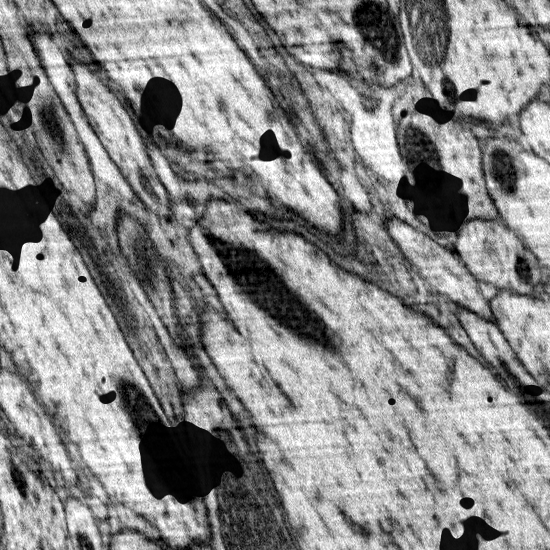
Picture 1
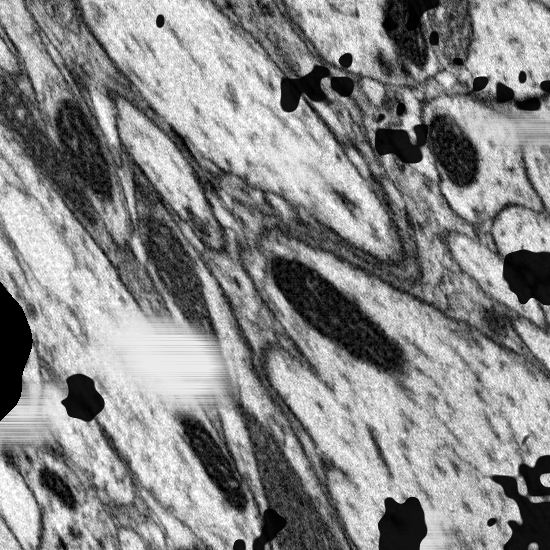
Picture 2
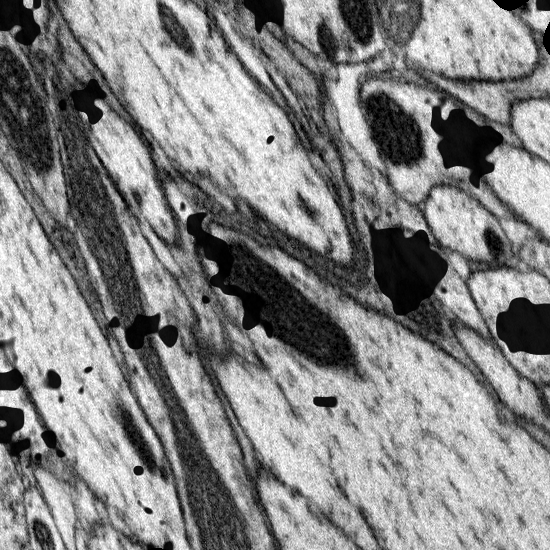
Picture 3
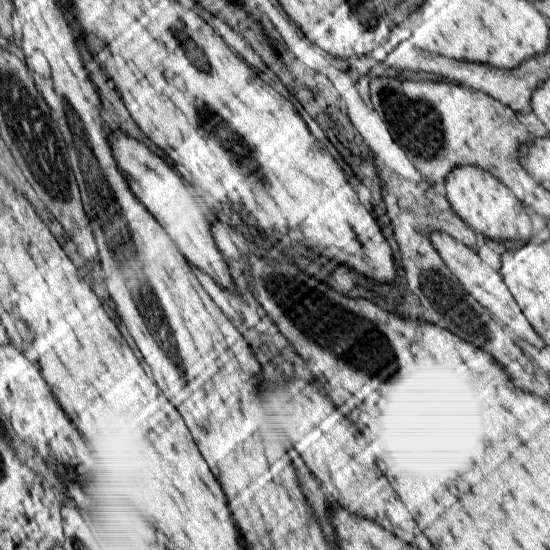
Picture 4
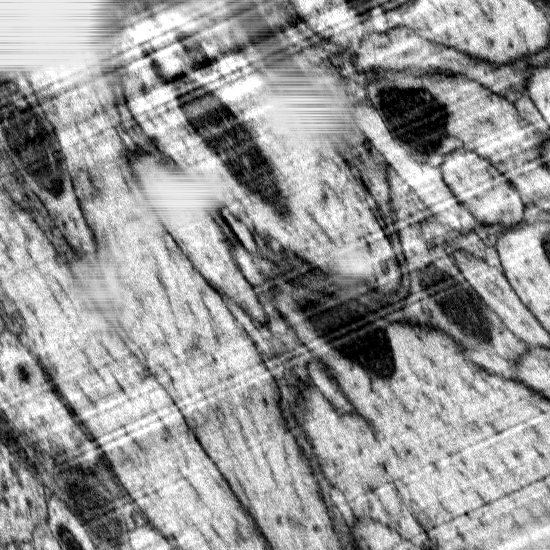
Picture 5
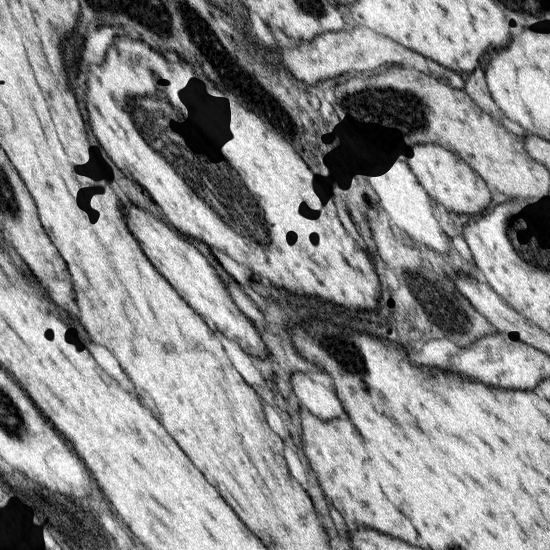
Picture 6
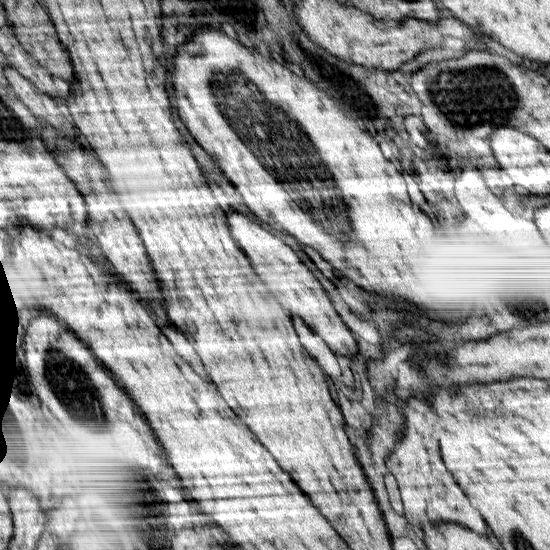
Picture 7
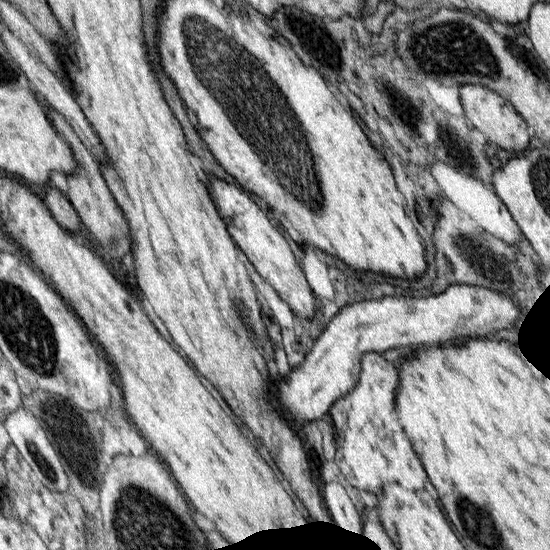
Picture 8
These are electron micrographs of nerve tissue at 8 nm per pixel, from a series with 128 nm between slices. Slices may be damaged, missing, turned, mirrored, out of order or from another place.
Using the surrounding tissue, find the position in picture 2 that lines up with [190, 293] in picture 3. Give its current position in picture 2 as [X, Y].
[258, 316]

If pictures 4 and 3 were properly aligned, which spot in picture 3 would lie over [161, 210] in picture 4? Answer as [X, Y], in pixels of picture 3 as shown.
[136, 190]

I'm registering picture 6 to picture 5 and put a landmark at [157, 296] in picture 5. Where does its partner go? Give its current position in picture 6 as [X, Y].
[135, 323]

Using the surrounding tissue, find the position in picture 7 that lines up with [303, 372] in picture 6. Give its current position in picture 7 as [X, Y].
[376, 361]

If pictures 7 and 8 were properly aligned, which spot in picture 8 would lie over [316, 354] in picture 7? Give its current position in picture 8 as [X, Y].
[270, 309]

